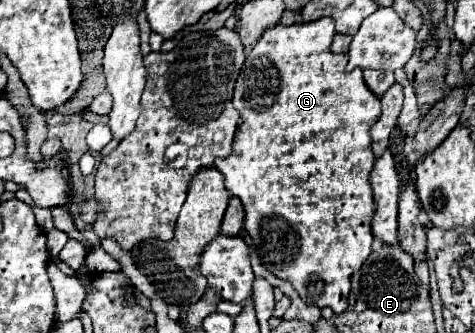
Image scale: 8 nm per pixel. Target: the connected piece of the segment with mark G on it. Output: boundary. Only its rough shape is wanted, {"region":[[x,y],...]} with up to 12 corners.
{"region":[[334,20],[268,28],[216,160],[262,264],[340,314],[380,98]]}

